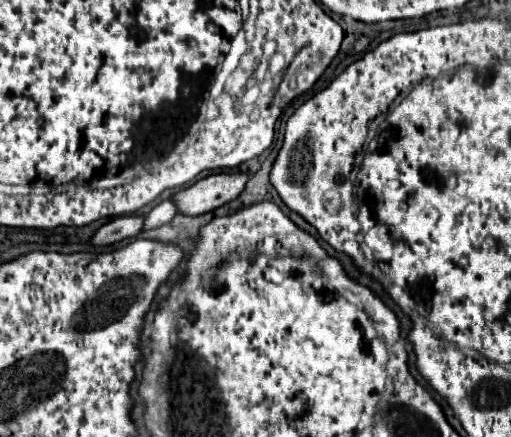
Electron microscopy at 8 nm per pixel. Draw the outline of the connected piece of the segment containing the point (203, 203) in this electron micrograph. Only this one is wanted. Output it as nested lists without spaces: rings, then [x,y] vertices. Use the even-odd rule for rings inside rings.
[[[218,173],[208,175],[190,187],[172,195],[178,213],[182,215],[202,215],[210,213],[224,203],[236,199],[244,189],[248,177],[244,173]]]

